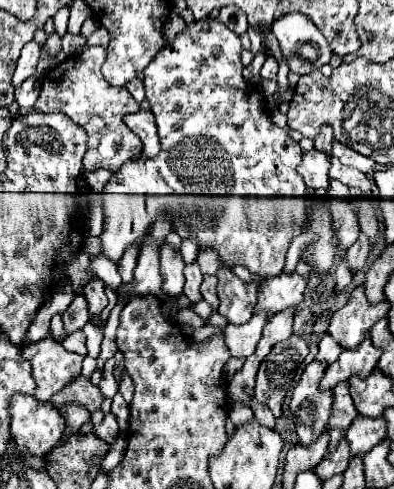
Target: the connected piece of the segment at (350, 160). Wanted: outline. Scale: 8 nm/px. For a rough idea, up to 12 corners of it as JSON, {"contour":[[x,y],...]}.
{"contour":[[333,139],[331,157],[363,173],[375,165],[369,157]]}

